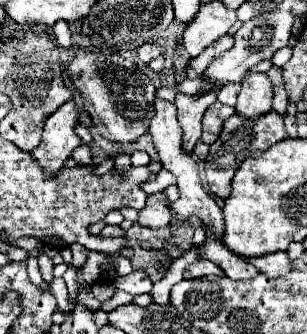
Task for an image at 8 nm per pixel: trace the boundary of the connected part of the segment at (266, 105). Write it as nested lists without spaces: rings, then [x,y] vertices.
[[[250,72],[240,88],[236,114],[240,118],[260,118],[272,110],[272,82],[262,72]]]

